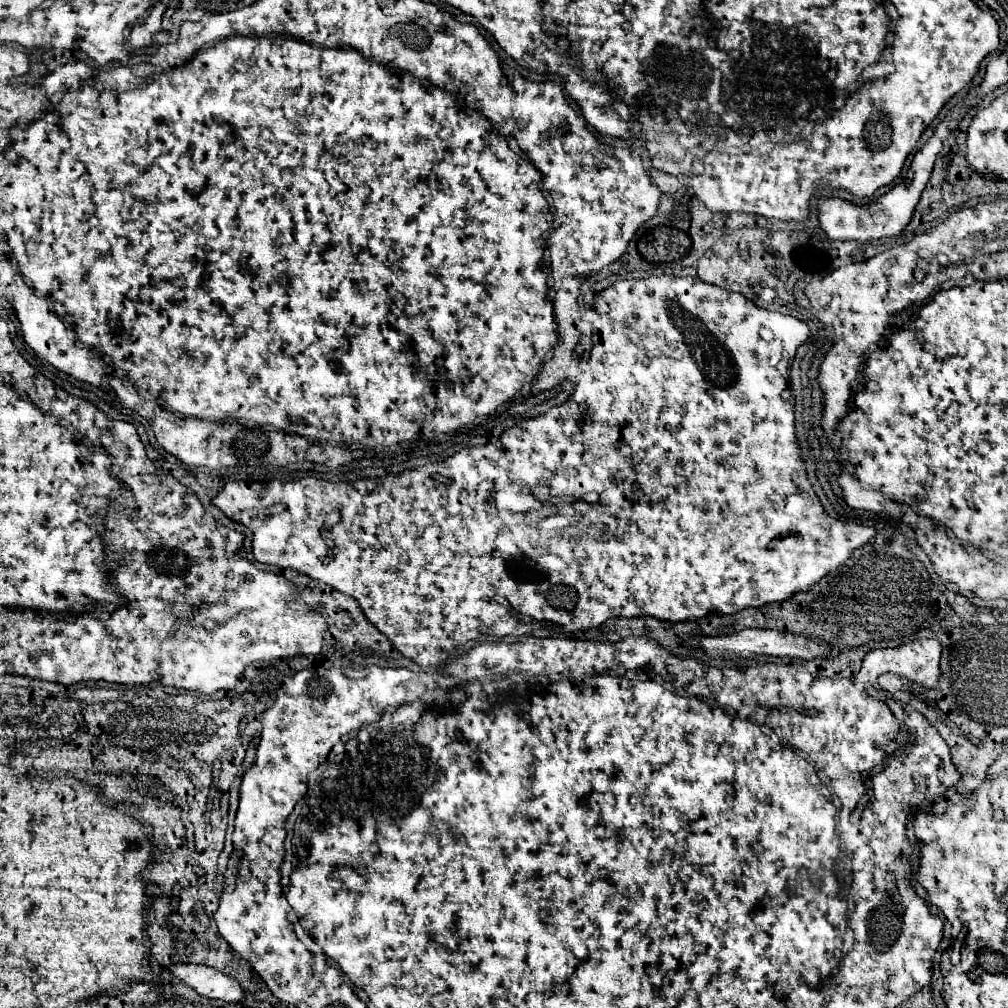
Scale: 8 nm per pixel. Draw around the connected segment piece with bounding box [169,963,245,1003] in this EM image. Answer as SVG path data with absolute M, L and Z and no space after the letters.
M177 963L169 967L173 975L191 985L199 995L209 999L221 999L225 1003L239 1003L245 997L245 989L233 979L215 971L213 967L193 965L193 963Z

